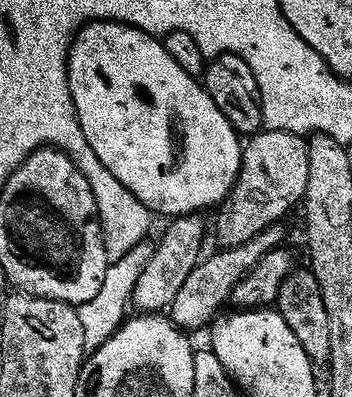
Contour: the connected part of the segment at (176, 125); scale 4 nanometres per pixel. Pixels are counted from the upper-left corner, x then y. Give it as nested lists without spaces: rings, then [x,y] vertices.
[[[89,22],[75,36],[75,42],[71,45],[71,58],[67,62],[67,75],[69,76],[69,88],[73,96],[75,111],[81,124],[81,132],[85,132],[85,140],[89,140],[89,148],[97,152],[97,157],[145,208],[151,211],[152,215],[159,216],[164,214],[167,220],[184,217],[188,214],[199,214],[203,210],[214,211],[227,201],[231,194],[231,189],[235,187],[235,181],[239,179],[241,164],[243,163],[244,143],[241,141],[241,135],[225,120],[221,113],[221,108],[209,96],[206,85],[200,79],[189,76],[173,56],[163,46],[162,41],[154,34],[147,34],[144,30],[139,30],[136,26],[128,26],[125,22]]]

